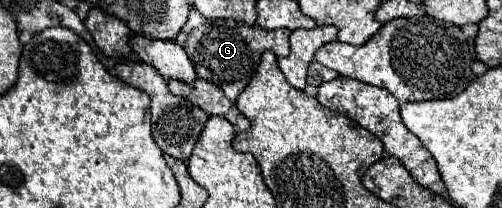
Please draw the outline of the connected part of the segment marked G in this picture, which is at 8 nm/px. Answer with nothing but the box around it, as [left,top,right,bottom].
[185,19,289,101]

